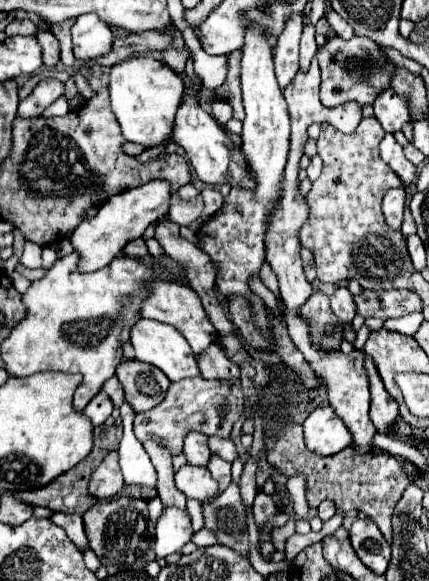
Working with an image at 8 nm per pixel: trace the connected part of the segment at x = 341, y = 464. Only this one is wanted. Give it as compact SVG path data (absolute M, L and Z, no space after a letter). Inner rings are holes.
M271 419L271 427L265 431L265 443L267 443L267 459L271 465L275 465L287 477L295 473L303 473L307 477L307 485L309 485L307 501L311 507L317 507L323 499L331 499L343 511L359 509L369 519L373 519L381 529L383 537L389 543L393 543L393 529L391 529L393 509L401 499L403 489L409 483L409 475L401 471L401 463L397 463L395 457L387 453L359 455L351 447L329 457L313 455L305 447L301 425L291 425L291 423L281 425L279 421L273 421L273 419ZM275 433L277 437L273 437Z

